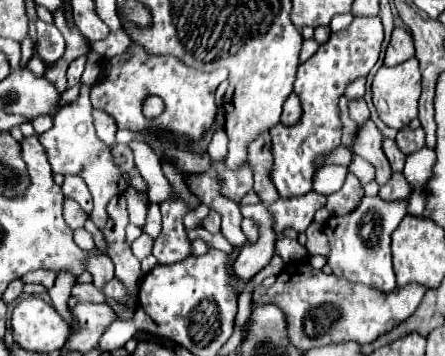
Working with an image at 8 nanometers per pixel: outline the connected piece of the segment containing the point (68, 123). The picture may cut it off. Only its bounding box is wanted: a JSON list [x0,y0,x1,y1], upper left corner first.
[38,51,124,229]

